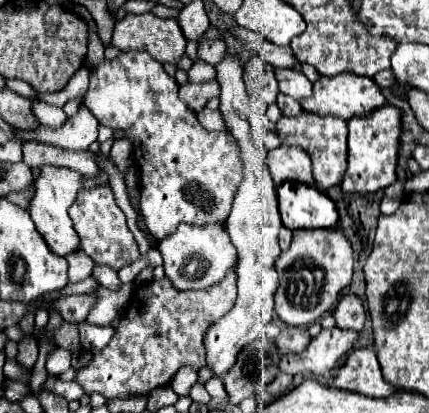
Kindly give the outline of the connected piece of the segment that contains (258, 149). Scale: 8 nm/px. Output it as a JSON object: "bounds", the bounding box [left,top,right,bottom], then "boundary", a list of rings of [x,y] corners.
{"bounds":[204,56,282,376],"boundary":[[[226,56],[218,66],[218,82],[222,86],[220,90],[220,112],[226,122],[228,132],[238,140],[242,148],[242,160],[244,160],[244,180],[236,192],[232,212],[226,220],[226,228],[230,234],[232,244],[238,250],[238,300],[234,308],[222,316],[204,336],[206,352],[208,352],[208,366],[214,370],[214,376],[224,376],[232,364],[236,362],[238,352],[260,338],[264,334],[266,324],[272,320],[274,310],[274,290],[278,288],[278,272],[274,262],[278,260],[278,254],[282,254],[278,246],[278,232],[282,228],[282,220],[278,214],[278,200],[276,200],[276,186],[270,178],[268,166],[266,166],[266,154],[268,150],[262,144],[262,124],[256,118],[256,112],[248,104],[248,94],[244,90],[242,82],[242,66],[236,58]]]}

